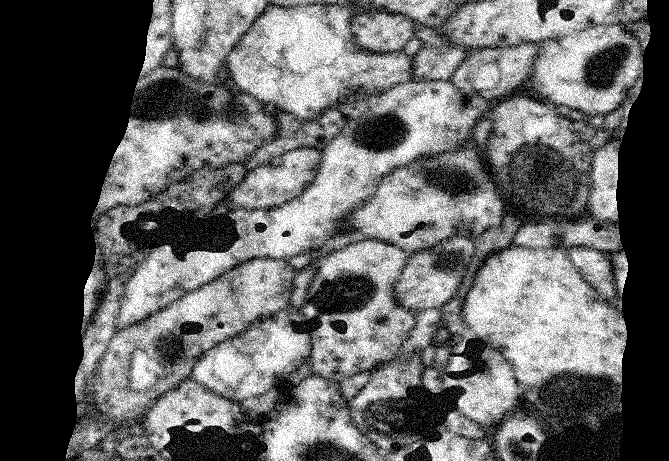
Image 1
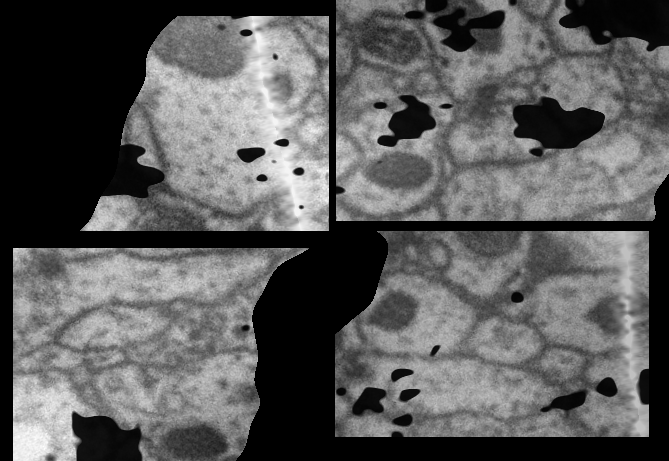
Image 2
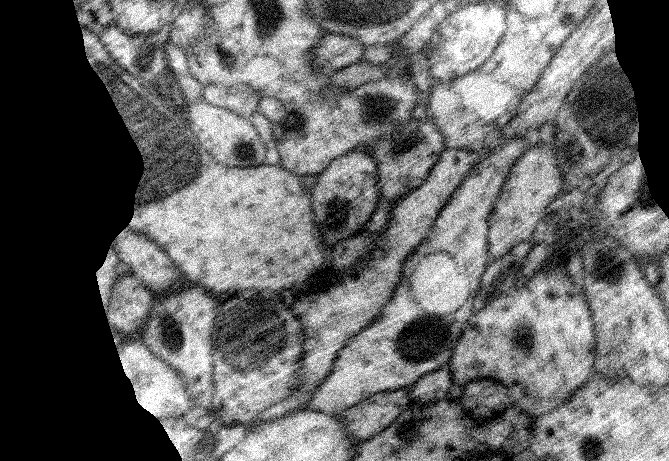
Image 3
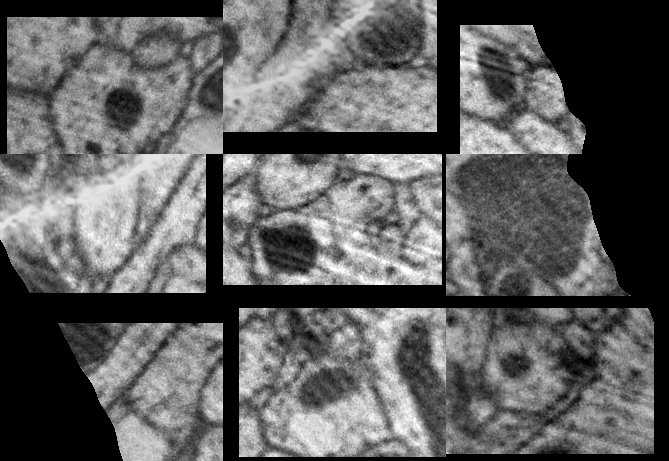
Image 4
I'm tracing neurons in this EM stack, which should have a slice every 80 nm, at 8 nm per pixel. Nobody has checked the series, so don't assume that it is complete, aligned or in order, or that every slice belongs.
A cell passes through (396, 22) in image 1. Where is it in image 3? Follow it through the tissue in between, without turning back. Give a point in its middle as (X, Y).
(482, 399)

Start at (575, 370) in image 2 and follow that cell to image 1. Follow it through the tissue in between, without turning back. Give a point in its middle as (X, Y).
(436, 58)

